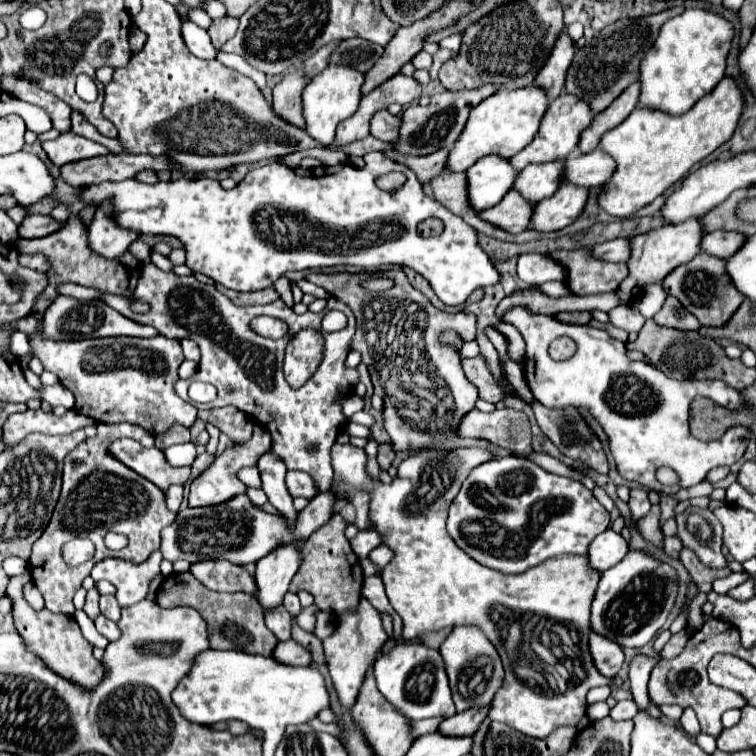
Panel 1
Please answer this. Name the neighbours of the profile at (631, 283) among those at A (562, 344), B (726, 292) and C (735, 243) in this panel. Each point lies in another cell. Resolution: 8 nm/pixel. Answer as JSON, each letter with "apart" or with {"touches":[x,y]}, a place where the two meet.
{"A":"apart","B":{"touches":[680,265]},"C":{"touches":[700,243]}}

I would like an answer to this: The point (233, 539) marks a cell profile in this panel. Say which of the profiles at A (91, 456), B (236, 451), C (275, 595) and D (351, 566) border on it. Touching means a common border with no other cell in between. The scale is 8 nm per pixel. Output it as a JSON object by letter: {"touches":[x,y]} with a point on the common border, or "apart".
{"A":{"touches":[163,528]},"B":{"touches":[218,503]},"C":{"touches":[276,547]},"D":{"touches":[318,527]}}

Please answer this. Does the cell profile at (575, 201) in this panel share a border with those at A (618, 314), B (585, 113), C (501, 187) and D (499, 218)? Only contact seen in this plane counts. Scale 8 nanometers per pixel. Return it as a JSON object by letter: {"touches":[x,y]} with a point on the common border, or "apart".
{"A":"apart","B":"apart","C":"apart","D":{"touches":[531,215]}}

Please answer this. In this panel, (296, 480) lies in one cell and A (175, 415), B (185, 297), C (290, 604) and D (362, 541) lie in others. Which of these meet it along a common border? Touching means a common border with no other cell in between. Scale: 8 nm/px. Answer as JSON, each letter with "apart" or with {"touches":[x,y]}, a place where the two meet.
{"A":"apart","B":{"touches":[309,475]},"C":"apart","D":"apart"}

